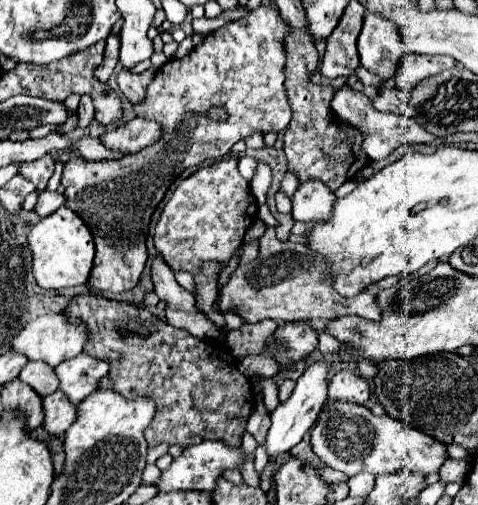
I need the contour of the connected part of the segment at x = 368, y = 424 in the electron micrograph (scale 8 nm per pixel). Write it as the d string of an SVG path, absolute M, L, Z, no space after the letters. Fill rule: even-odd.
M328 399L312 427L312 451L328 467L342 471L352 477L356 473L368 471L372 475L394 473L400 469L420 471L424 475L432 473L432 467L442 467L446 459L446 445L434 437L408 427L400 419L390 415L376 417L368 407L344 401Z

